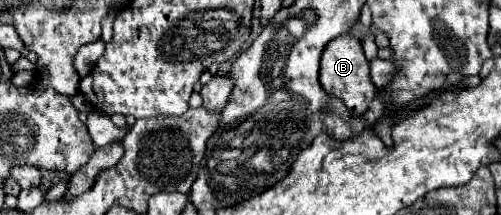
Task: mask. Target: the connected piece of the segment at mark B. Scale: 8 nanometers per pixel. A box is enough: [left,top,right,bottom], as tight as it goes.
[319,34,375,116]

